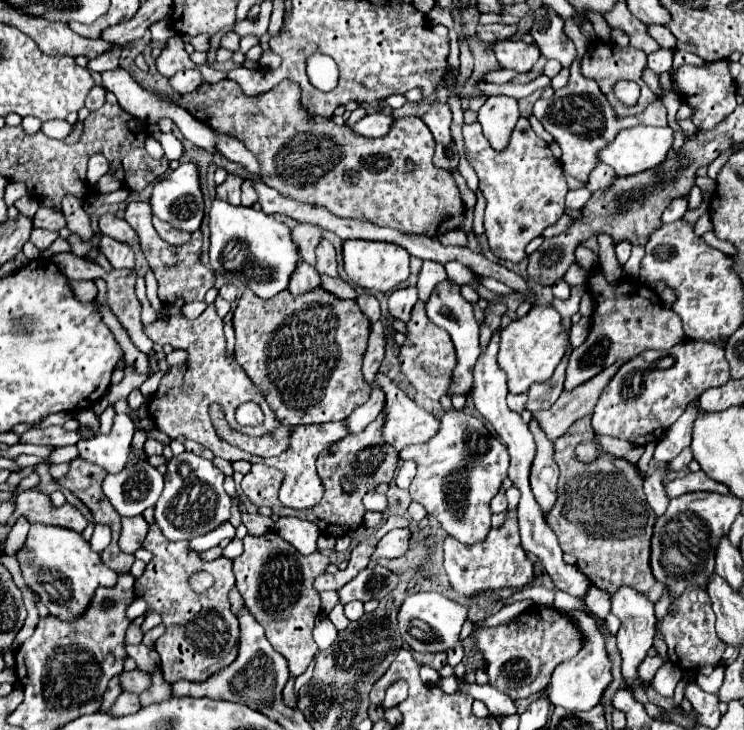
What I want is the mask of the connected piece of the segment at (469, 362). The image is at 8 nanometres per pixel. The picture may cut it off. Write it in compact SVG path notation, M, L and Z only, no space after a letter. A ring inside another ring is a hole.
M444 280L440 284L434 286L430 298L426 300L426 312L428 318L440 326L442 330L446 330L456 346L456 354L458 354L458 366L454 368L454 380L450 386L450 394L468 394L472 390L472 368L476 364L476 358L480 356L480 342L478 342L478 330L480 324L474 320L472 314L472 304L466 302L460 294L460 286L452 280Z

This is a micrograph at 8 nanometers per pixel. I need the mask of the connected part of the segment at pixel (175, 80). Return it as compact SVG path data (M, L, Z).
M192 68L192 70L180 70L180 72L176 72L176 74L170 78L170 84L172 84L172 88L174 88L178 94L194 92L194 90L202 84L202 74L200 74L200 70L196 70L196 68Z

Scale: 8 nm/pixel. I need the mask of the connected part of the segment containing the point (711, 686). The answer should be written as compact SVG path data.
M724 664L704 666L704 670L700 670L700 674L698 674L698 686L700 686L704 692L716 694L716 692L718 692L718 688L722 686L724 670L726 670L726 666L724 666Z

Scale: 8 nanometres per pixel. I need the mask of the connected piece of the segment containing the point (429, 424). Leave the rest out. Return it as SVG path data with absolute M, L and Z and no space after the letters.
M378 374L374 380L376 386L382 386L386 392L386 424L384 440L394 446L398 452L410 444L424 444L440 430L440 420L418 406L412 398L406 396L398 386L394 386L388 376Z

